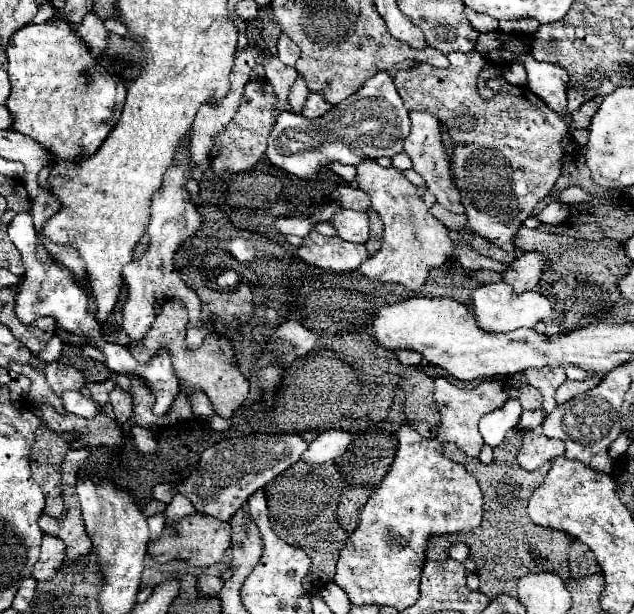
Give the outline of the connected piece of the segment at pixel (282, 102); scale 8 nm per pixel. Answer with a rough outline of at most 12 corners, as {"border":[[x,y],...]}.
{"border":[[263,58],[267,82],[277,96],[275,116],[287,108],[295,68]]}

